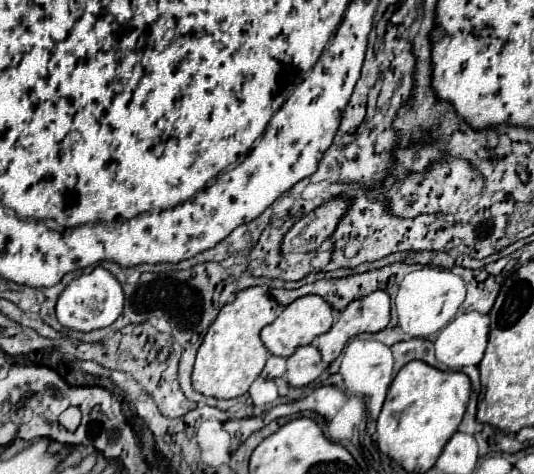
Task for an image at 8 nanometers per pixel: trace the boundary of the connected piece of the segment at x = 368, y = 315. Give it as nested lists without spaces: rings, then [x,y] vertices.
[[[374,291],[364,299],[352,301],[342,313],[334,327],[316,337],[314,345],[318,347],[322,359],[332,363],[344,349],[344,345],[360,333],[378,333],[390,323],[390,297],[386,291]]]

